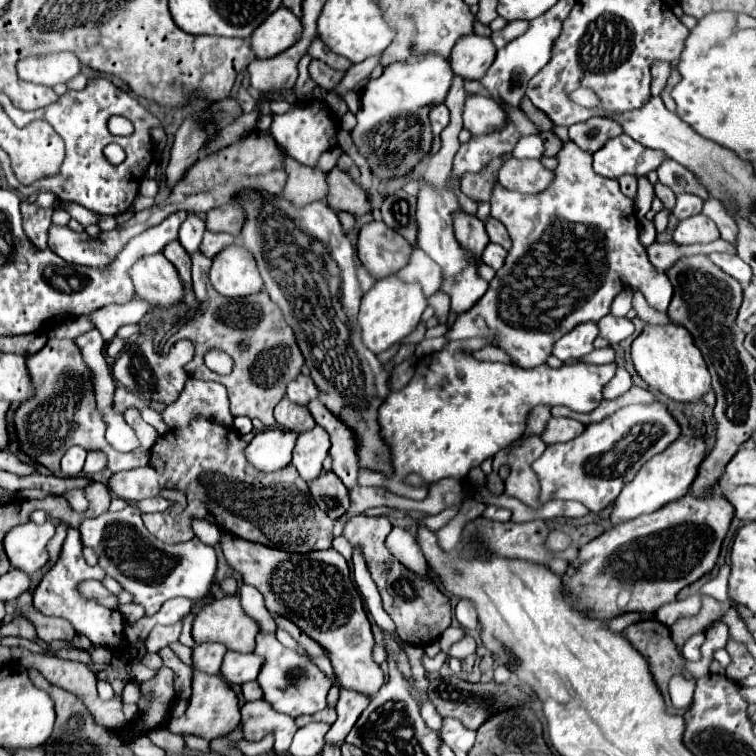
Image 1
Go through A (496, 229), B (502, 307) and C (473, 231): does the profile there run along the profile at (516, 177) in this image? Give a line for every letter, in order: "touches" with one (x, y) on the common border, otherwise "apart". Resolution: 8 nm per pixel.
A: apart
B: touches (526, 194)
C: apart

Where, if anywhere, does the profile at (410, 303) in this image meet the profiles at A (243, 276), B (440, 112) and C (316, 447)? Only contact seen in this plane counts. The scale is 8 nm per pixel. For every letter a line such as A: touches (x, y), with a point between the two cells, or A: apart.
A: apart
B: apart
C: apart

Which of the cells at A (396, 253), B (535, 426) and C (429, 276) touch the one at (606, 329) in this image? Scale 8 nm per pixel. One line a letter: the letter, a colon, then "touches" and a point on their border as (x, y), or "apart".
A: apart
B: apart
C: apart

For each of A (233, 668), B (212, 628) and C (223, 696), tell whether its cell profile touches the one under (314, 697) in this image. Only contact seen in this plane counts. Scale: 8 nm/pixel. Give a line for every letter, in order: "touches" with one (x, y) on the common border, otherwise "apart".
A: touches (262, 664)
B: touches (255, 641)
C: apart

